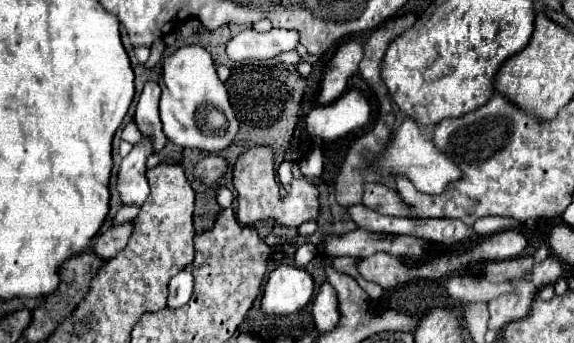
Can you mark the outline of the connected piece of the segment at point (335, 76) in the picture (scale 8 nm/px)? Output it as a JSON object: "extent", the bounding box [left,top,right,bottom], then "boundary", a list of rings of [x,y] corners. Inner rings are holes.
{"extent":[318,41,364,105],"boundary":[[[348,41],[344,45],[340,45],[336,55],[330,59],[328,71],[324,75],[324,83],[322,83],[320,97],[318,97],[318,101],[322,105],[336,101],[346,91],[348,79],[358,71],[362,55],[364,55],[364,49],[360,43]]]}

